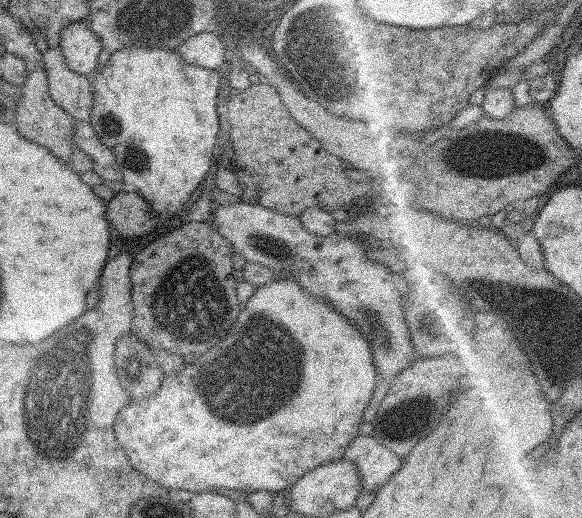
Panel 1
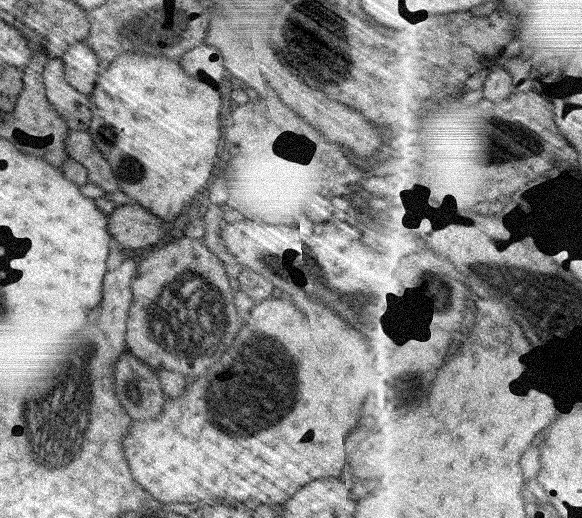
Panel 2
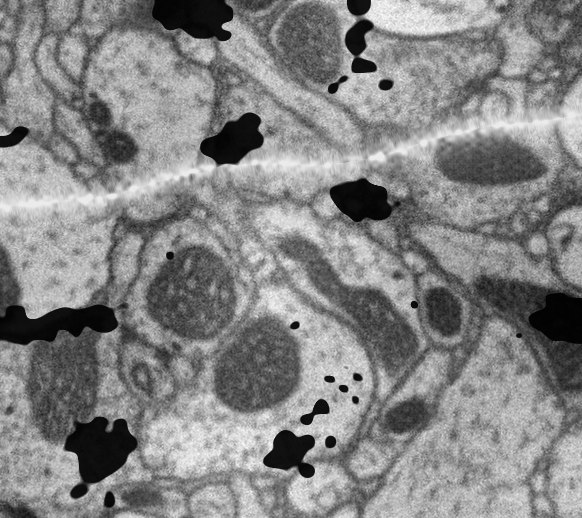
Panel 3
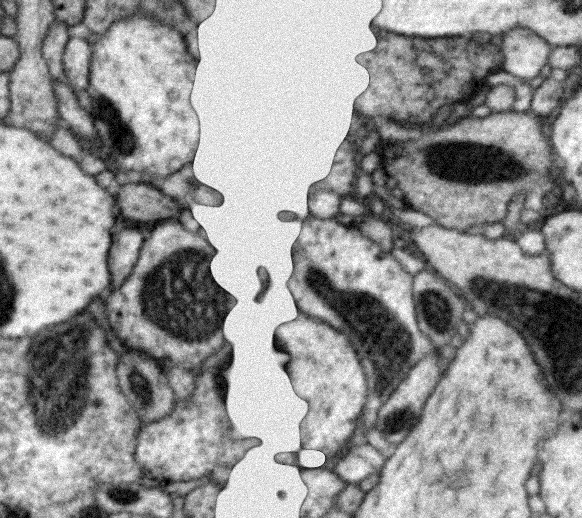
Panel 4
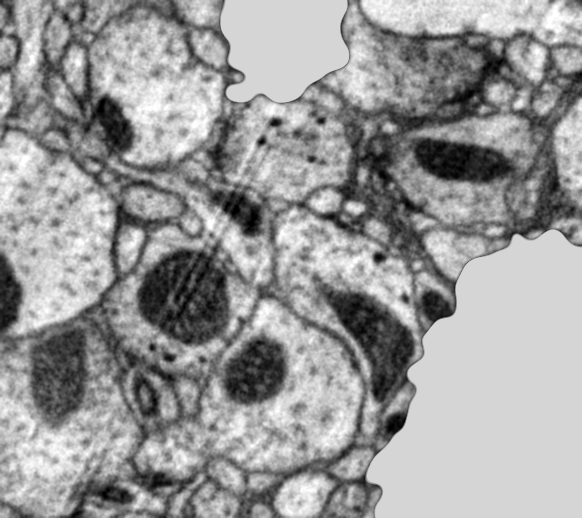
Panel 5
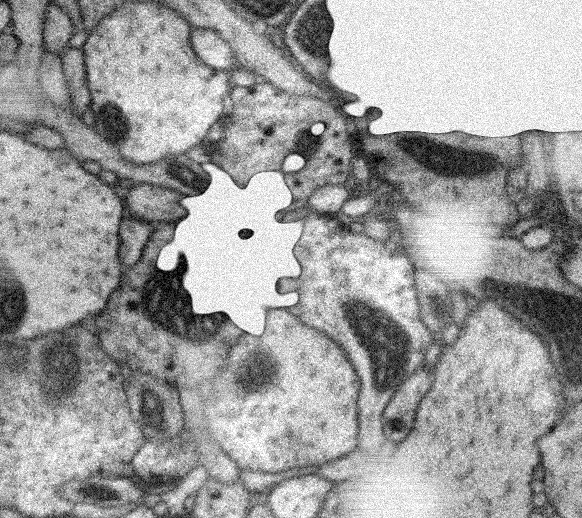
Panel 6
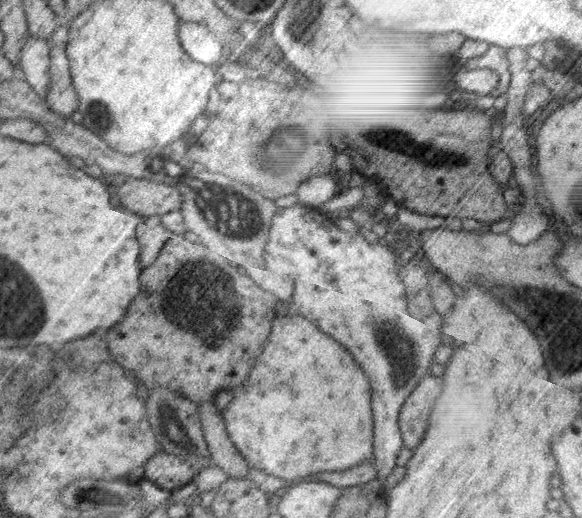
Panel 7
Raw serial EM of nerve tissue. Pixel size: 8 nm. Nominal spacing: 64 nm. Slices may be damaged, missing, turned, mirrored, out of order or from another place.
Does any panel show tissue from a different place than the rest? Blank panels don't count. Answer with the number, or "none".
none

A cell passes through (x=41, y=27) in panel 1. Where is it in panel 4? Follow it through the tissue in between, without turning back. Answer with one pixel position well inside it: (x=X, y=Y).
(x=68, y=3)

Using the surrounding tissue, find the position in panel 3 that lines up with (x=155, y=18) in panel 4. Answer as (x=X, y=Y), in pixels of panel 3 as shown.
(x=148, y=20)

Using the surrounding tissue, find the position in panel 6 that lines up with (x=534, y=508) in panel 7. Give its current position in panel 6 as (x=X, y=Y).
(x=519, y=503)

